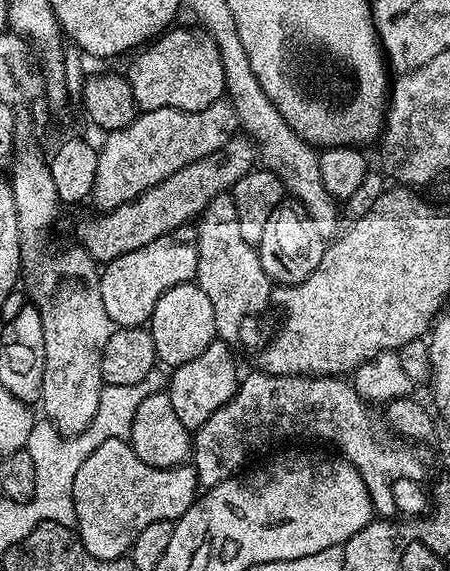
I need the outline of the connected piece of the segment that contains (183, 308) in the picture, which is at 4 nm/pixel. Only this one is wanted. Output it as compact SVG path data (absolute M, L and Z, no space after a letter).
M197 282L181 283L160 301L156 301L156 309L152 309L148 330L154 342L154 354L159 364L167 363L167 368L173 369L184 365L188 361L193 361L195 357L200 357L208 345L216 338L216 313L212 313L212 301L208 301L204 289L200 289Z

